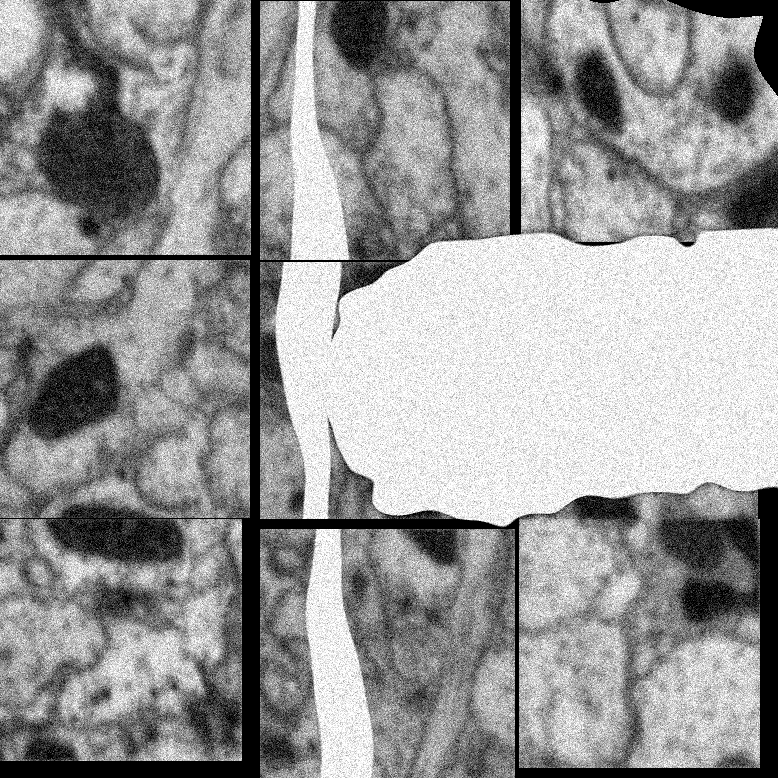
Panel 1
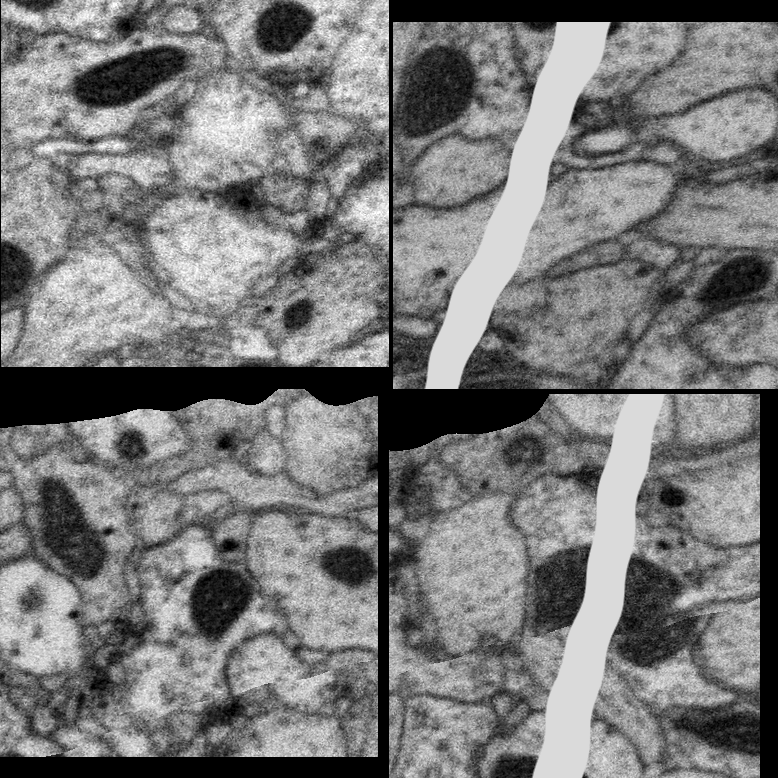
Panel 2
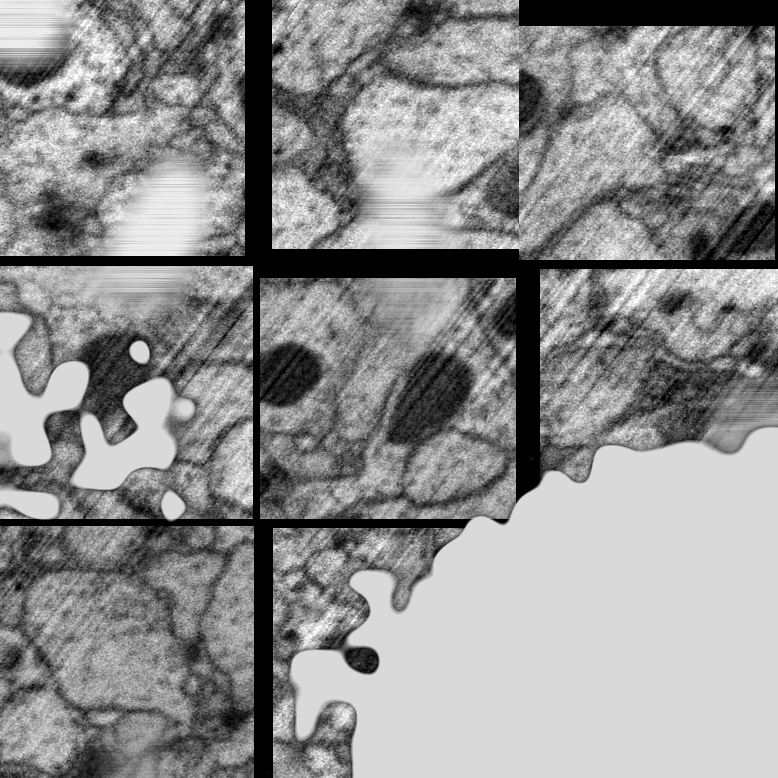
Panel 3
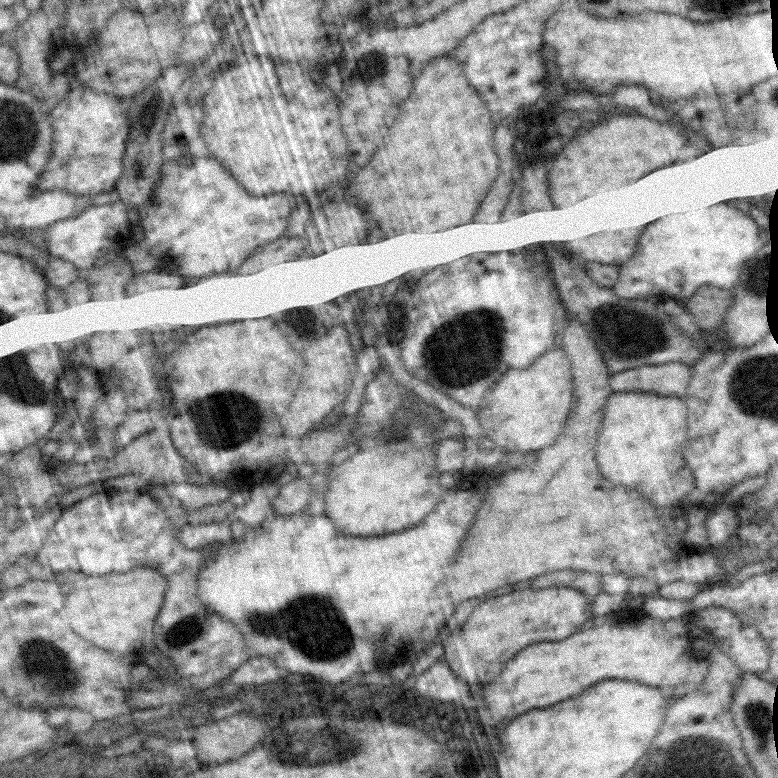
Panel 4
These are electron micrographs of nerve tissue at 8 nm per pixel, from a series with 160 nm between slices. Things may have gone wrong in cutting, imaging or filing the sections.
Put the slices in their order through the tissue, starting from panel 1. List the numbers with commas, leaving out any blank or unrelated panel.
1, 2, 3, 4

